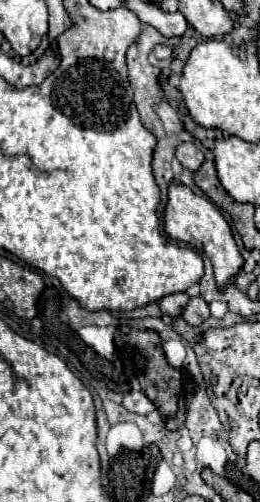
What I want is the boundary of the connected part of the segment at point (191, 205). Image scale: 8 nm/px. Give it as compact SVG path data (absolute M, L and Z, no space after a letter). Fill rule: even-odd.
M178 182L170 184L168 204L166 204L166 212L164 212L164 230L172 240L188 242L210 258L210 262L214 266L216 284L220 290L224 290L244 266L244 258L236 246L232 230L230 230L228 222L224 220L224 216L218 212L218 208L208 198L196 196L190 188L186 188Z

